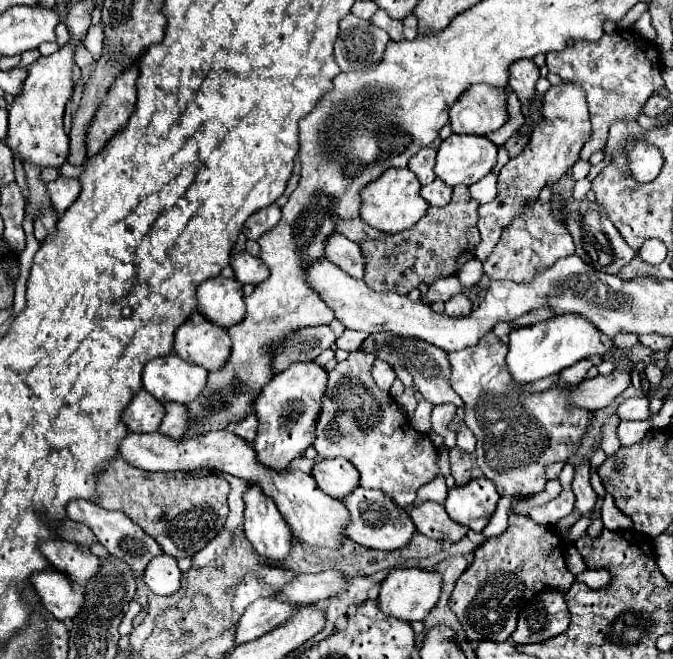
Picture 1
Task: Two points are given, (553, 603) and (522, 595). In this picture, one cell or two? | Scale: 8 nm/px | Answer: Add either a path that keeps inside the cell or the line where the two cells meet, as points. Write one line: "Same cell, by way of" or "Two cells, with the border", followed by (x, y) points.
Two cells, with the border (510, 639), (511, 634), (516, 630), (521, 612), (528, 607), (529, 602), (532, 602), (533, 598), (537, 598), (543, 592), (556, 592), (564, 595)

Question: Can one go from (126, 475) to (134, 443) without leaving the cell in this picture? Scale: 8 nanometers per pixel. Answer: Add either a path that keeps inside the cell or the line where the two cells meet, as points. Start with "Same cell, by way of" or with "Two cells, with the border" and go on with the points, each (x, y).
Two cells, with the border (119, 457), (124, 458), (131, 466), (146, 470), (147, 472), (183, 471), (185, 473), (202, 471), (204, 469), (210, 470)

